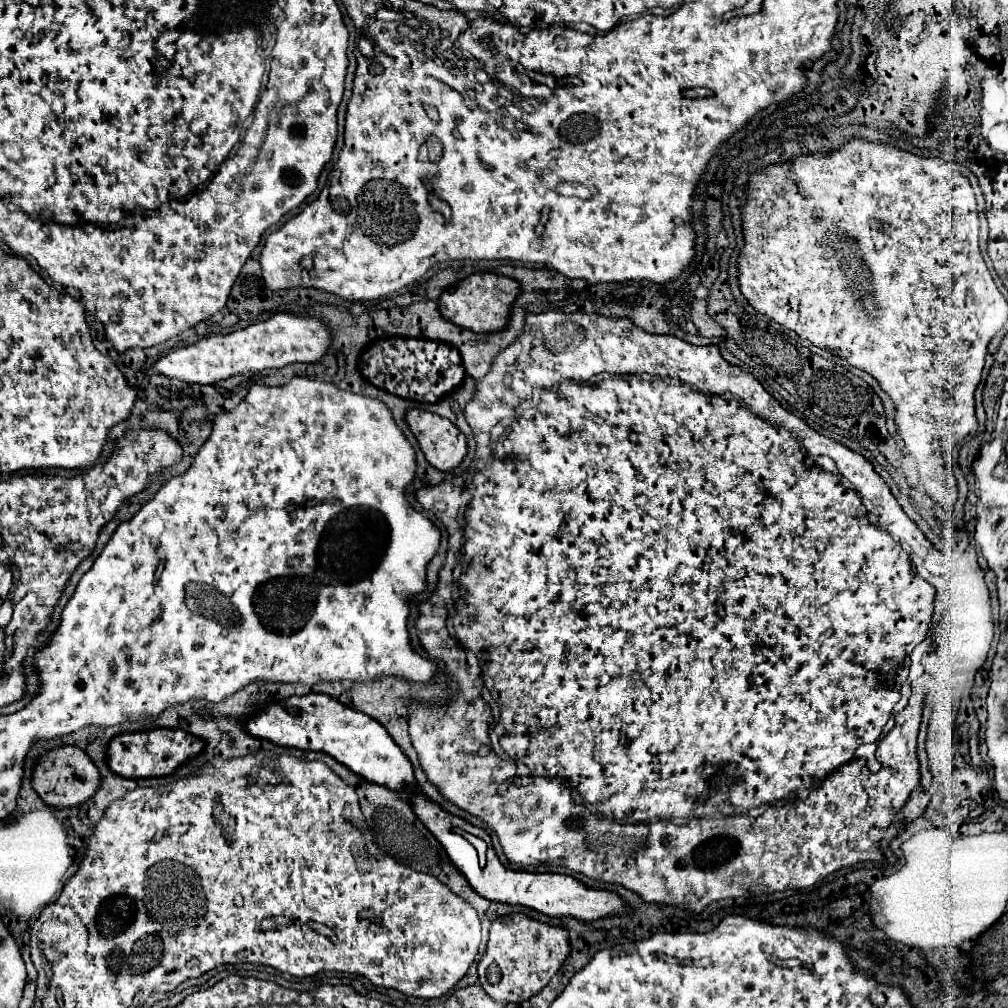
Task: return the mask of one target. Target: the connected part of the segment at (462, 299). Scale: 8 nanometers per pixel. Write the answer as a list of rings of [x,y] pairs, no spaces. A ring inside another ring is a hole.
[[[478,273],[444,289],[442,295],[438,297],[438,305],[440,305],[442,317],[460,327],[472,329],[476,333],[500,331],[506,327],[510,305],[514,303],[518,293],[520,293],[520,285],[514,279],[494,275],[494,273]]]

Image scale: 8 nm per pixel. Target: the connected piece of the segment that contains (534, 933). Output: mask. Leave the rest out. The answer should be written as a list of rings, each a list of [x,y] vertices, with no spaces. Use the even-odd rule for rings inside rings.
[[[522,913],[498,917],[492,923],[492,927],[490,927],[488,947],[486,947],[486,953],[484,953],[484,957],[480,959],[480,965],[478,965],[480,979],[484,979],[480,983],[482,983],[484,991],[494,1001],[502,1001],[502,1003],[520,1003],[520,1001],[526,1001],[532,995],[536,995],[542,987],[548,985],[552,975],[566,961],[568,951],[570,951],[568,931],[564,927],[560,927],[560,925],[558,927],[546,925],[542,921],[526,917]],[[490,965],[498,965],[500,967],[500,973],[502,973],[500,983],[488,981],[486,969]]]

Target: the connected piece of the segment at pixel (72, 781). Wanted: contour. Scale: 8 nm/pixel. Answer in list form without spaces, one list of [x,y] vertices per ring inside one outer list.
[[[64,745],[64,747],[56,747],[48,753],[44,753],[32,771],[32,787],[34,791],[40,795],[40,799],[52,807],[64,805],[64,807],[72,807],[72,805],[80,805],[86,799],[90,799],[96,789],[100,785],[100,775],[98,769],[94,767],[94,763],[90,761],[90,757],[72,747],[72,745]]]

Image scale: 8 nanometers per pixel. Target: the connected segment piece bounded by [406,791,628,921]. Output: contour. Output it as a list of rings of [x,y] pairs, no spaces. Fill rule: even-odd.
[[[420,791],[416,793],[408,793],[406,801],[412,805],[412,811],[420,817],[420,821],[424,821],[424,825],[428,825],[428,831],[440,841],[440,845],[444,845],[444,851],[448,853],[452,865],[456,865],[456,869],[460,869],[460,873],[464,873],[466,881],[472,885],[472,889],[482,895],[484,899],[490,901],[498,901],[498,903],[508,903],[508,905],[524,905],[530,909],[536,909],[544,915],[556,917],[556,915],[572,915],[578,917],[582,921],[594,921],[606,915],[618,915],[618,913],[628,913],[626,903],[612,891],[602,891],[602,889],[588,889],[584,887],[580,881],[576,881],[574,877],[568,875],[556,875],[556,873],[528,873],[528,871],[512,871],[506,869],[500,859],[496,857],[492,843],[490,843],[490,835],[480,829],[470,825],[468,821],[444,811],[440,805],[436,805],[434,801],[430,801],[426,795],[422,795]],[[450,827],[460,827],[480,839],[484,839],[488,843],[488,851],[486,851],[486,865],[480,867],[478,865],[478,855],[472,851],[468,851],[468,847],[472,847],[462,835],[450,833]]]

